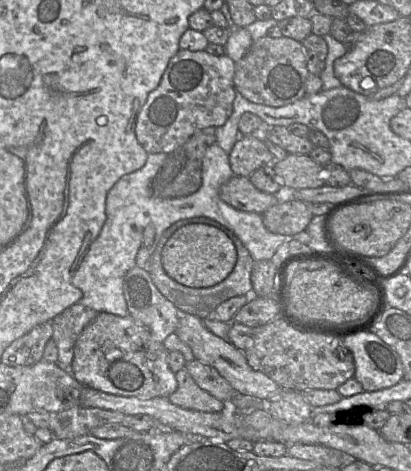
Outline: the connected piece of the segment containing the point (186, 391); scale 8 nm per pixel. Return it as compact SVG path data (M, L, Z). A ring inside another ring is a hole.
M185 368L175 373L178 387L169 397L169 401L184 409L207 413L221 412L230 408L225 403L201 389Z

